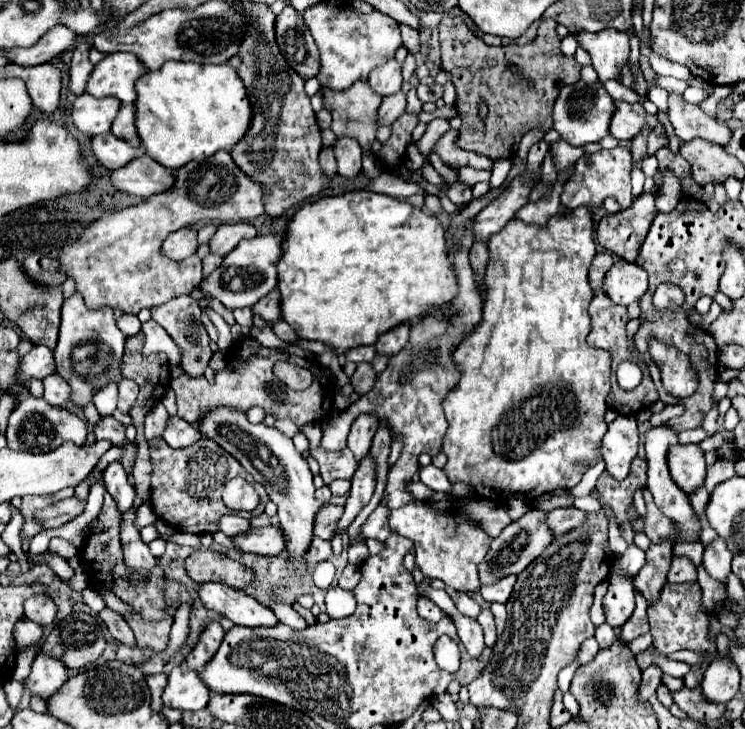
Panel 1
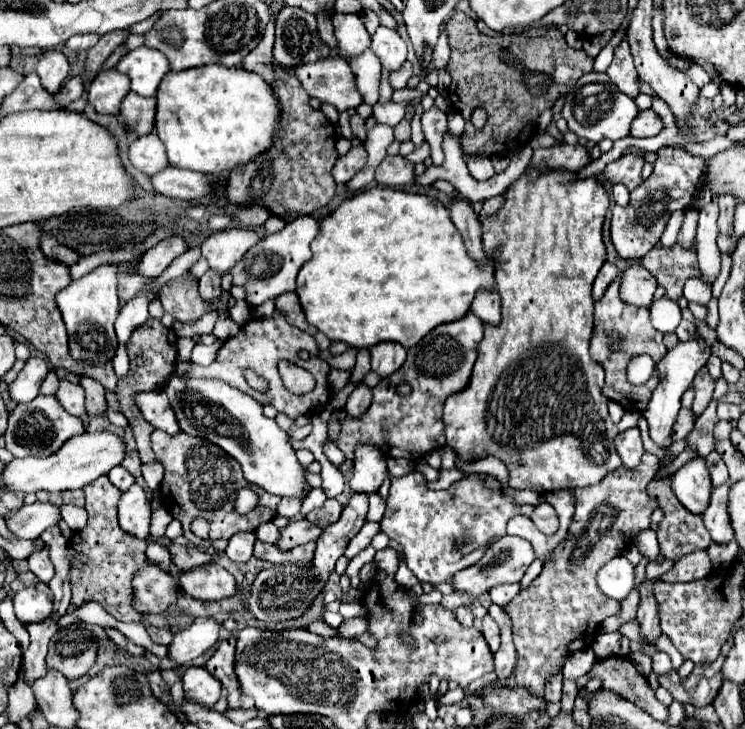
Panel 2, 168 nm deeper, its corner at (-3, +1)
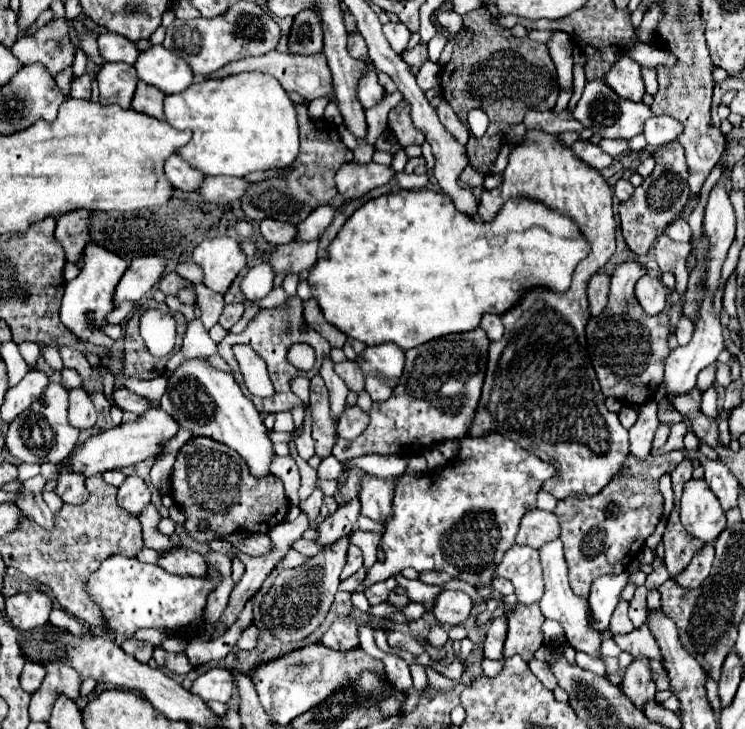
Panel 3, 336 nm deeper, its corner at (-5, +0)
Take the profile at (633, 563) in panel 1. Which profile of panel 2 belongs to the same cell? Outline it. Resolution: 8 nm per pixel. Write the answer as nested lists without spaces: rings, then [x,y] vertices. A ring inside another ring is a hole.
[[[624,554],[610,560],[598,572],[598,586],[610,598],[616,598],[616,600],[626,598],[626,594],[636,588],[634,586],[634,564],[628,562]]]

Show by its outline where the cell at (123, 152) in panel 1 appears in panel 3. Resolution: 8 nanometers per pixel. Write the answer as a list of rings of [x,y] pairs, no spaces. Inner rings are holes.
[[[172,155],[170,159],[166,159],[164,171],[166,171],[166,177],[170,179],[170,183],[176,189],[182,189],[186,193],[198,191],[204,181],[204,173],[194,169],[190,163],[184,163],[184,159],[180,155]]]

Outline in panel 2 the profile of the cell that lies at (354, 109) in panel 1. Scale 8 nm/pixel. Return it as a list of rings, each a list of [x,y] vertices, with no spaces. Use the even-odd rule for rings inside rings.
[[[326,58],[326,62],[314,62],[298,66],[294,70],[306,92],[320,102],[332,104],[338,112],[350,112],[352,106],[360,106],[362,94],[356,88],[356,78],[350,64],[340,58]]]

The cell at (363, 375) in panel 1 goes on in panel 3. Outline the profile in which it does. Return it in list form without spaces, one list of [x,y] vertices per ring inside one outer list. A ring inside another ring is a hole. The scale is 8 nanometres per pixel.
[[[356,405],[356,407],[350,407],[346,409],[342,415],[340,415],[340,421],[338,421],[338,437],[342,439],[356,439],[364,429],[368,427],[368,415]]]

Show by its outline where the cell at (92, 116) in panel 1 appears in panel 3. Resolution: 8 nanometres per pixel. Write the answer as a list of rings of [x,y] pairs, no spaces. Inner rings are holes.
[[[104,63],[96,75],[98,89],[100,89],[100,103],[102,105],[120,105],[124,109],[130,107],[138,75],[132,65],[126,63]]]

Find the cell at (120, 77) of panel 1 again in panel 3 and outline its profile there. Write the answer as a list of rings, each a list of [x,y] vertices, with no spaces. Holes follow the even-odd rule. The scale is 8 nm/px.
[[[162,45],[144,51],[136,61],[136,71],[142,81],[158,87],[166,95],[180,93],[194,83],[194,73],[186,59],[180,59],[180,55]]]

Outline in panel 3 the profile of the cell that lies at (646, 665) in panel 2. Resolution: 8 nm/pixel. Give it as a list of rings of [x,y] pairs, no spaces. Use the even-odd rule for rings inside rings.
[[[640,657],[634,663],[630,663],[626,677],[624,677],[624,695],[640,709],[644,711],[644,703],[650,699],[654,699],[656,695],[656,687],[652,683],[650,677],[650,667],[648,667],[648,659]]]

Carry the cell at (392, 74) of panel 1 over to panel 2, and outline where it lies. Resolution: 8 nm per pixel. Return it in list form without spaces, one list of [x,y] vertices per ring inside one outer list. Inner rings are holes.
[[[378,26],[376,34],[372,36],[372,52],[378,56],[386,72],[396,72],[406,62],[406,42],[398,32],[384,26]]]

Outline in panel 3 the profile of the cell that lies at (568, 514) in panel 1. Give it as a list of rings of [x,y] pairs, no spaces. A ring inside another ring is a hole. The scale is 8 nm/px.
[[[534,509],[522,517],[516,543],[528,545],[532,549],[540,549],[548,541],[554,541],[558,535],[560,535],[560,525],[556,515],[542,509]]]

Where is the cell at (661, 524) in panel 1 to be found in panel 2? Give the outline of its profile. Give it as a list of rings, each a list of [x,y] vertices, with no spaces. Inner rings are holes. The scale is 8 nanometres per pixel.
[[[652,480],[648,484],[648,496],[652,500],[658,502],[660,510],[664,512],[664,518],[658,526],[658,544],[660,544],[660,554],[666,558],[680,558],[688,552],[696,552],[696,550],[706,550],[710,546],[710,534],[702,524],[702,516],[700,514],[692,514],[690,510],[686,510],[678,498],[674,496],[674,492],[670,490],[670,482],[660,482],[660,480]]]

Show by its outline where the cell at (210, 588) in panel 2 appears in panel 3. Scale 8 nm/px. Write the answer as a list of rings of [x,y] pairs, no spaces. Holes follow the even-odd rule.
[[[176,547],[166,553],[160,553],[158,565],[176,575],[196,575],[196,577],[208,575],[206,559],[188,547]]]

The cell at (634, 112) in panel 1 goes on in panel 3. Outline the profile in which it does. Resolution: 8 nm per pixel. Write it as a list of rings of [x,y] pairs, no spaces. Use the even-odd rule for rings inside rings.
[[[652,117],[644,125],[644,137],[652,147],[660,147],[664,143],[674,141],[682,131],[682,123],[674,117]]]

